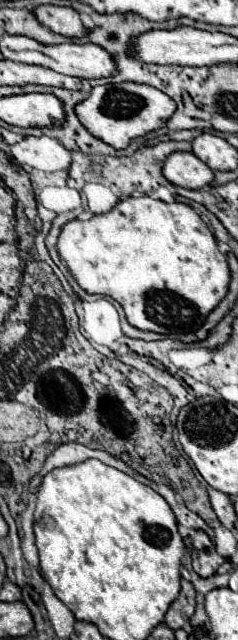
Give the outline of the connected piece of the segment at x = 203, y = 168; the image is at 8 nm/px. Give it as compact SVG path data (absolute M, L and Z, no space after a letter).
M173 152L163 166L163 176L181 188L199 190L213 182L213 170L193 152Z

